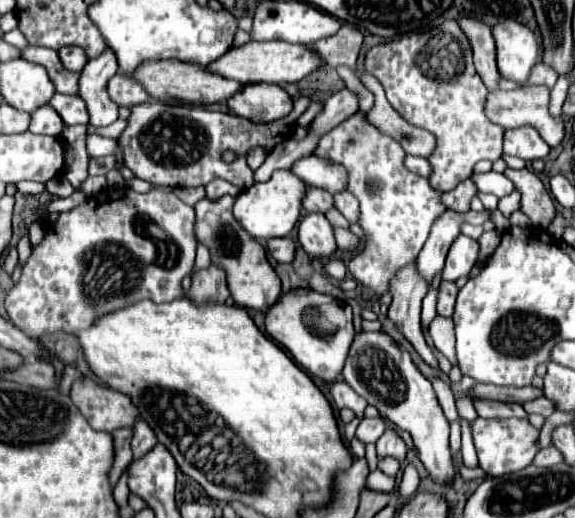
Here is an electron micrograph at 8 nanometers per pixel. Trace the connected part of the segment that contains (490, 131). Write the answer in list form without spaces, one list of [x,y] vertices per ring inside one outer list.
[[[444,21],[442,25],[430,29],[428,33],[410,33],[401,35],[399,39],[389,40],[384,45],[376,45],[366,55],[366,71],[372,73],[386,91],[390,105],[412,125],[428,129],[436,135],[438,145],[434,155],[428,159],[432,165],[430,185],[438,191],[450,191],[464,179],[472,175],[472,169],[482,159],[500,159],[502,157],[502,137],[504,127],[492,123],[484,115],[484,103],[488,97],[488,89],[484,87],[480,75],[476,73],[472,61],[472,47],[462,27],[456,21]]]

